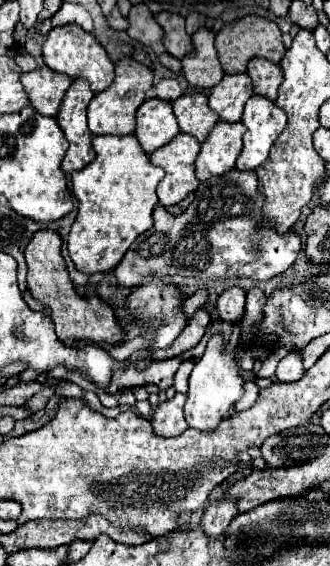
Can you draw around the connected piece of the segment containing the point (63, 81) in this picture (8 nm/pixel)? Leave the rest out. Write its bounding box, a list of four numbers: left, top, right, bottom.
[22,66,72,116]

